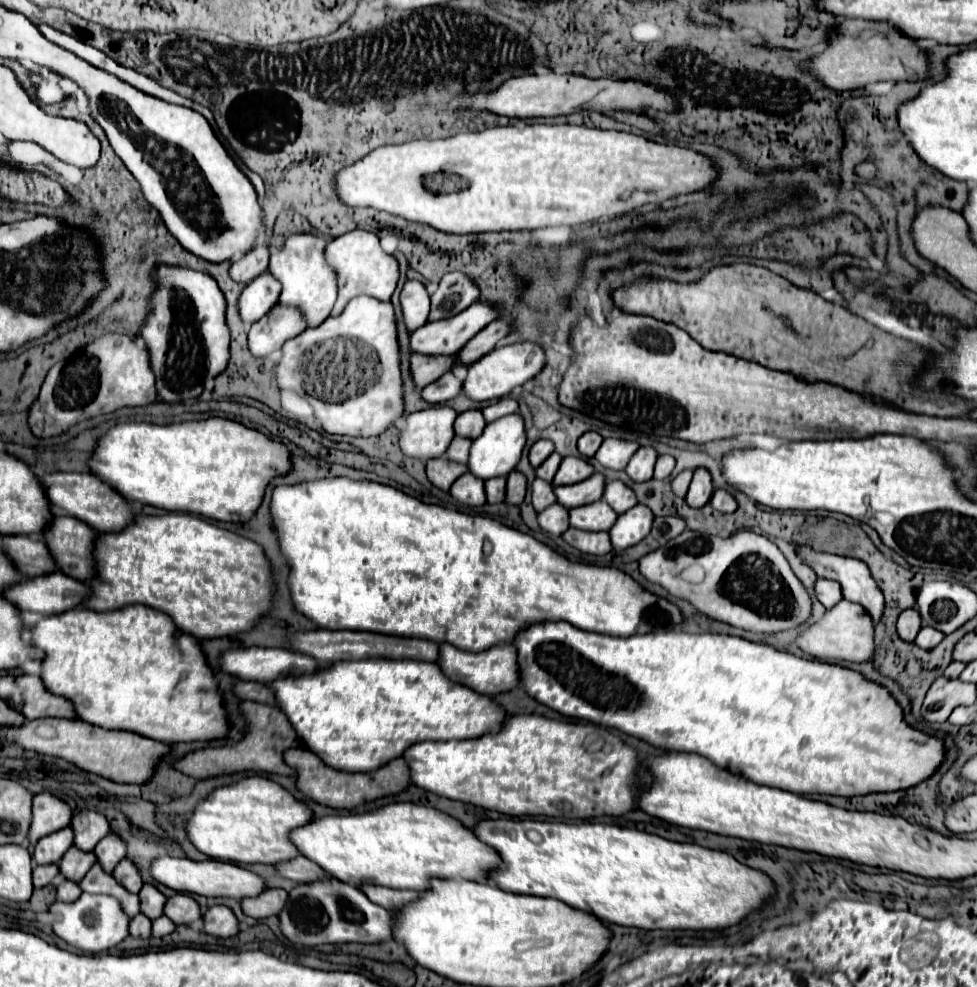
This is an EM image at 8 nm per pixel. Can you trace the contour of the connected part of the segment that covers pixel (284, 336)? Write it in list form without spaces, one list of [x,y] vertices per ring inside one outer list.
[[[276,304],[270,314],[254,322],[248,330],[248,350],[252,356],[262,358],[274,350],[280,350],[282,344],[306,328],[300,310]]]

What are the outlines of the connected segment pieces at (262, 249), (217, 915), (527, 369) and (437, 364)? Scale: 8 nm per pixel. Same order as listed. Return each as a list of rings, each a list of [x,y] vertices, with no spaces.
[[[258,244],[252,252],[244,254],[240,260],[232,262],[230,266],[230,278],[240,284],[240,288],[246,288],[248,282],[252,282],[258,274],[264,274],[268,268],[270,252],[266,244]]]
[[[212,906],[204,916],[204,932],[218,938],[228,938],[238,932],[238,920],[226,906]]]
[[[516,342],[508,346],[494,348],[468,368],[468,376],[462,382],[462,394],[466,394],[474,402],[484,402],[484,400],[496,400],[506,394],[510,394],[516,386],[522,386],[528,382],[532,376],[540,372],[544,366],[544,350],[538,344],[532,342]]]
[[[412,354],[410,356],[410,372],[416,388],[424,388],[436,378],[440,378],[444,372],[450,370],[452,366],[452,356],[422,356],[422,354]]]

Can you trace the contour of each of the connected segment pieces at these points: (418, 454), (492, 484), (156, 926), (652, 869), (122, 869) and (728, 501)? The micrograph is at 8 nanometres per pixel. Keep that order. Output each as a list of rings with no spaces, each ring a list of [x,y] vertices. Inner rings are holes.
[[[430,406],[426,410],[410,414],[406,418],[406,426],[404,426],[404,430],[400,432],[400,438],[398,438],[402,454],[410,456],[410,458],[418,458],[418,460],[440,458],[446,452],[446,448],[452,442],[452,438],[454,438],[452,424],[454,424],[456,416],[458,414],[450,406]]]
[[[500,476],[500,478],[490,478],[486,484],[486,498],[488,498],[488,504],[498,504],[498,502],[504,502],[504,488],[506,488],[506,478]]]
[[[166,916],[152,920],[152,936],[166,936],[166,934],[174,932],[174,928],[176,928],[176,924]]]
[[[480,820],[474,828],[480,842],[492,846],[500,856],[500,866],[486,872],[488,882],[506,892],[532,894],[544,898],[556,898],[576,910],[594,914],[602,922],[636,926],[642,930],[716,930],[728,928],[740,922],[752,908],[760,906],[774,886],[770,878],[758,870],[752,870],[736,862],[730,854],[710,850],[698,844],[680,844],[660,838],[656,834],[640,832],[634,828],[620,828],[598,822],[562,822],[562,820]],[[534,830],[542,836],[540,842],[532,842],[528,832]]]
[[[122,858],[122,860],[116,864],[112,876],[116,878],[116,882],[120,882],[120,884],[122,884],[128,892],[132,892],[132,894],[138,894],[140,888],[142,888],[140,874],[138,874],[136,866],[134,866],[128,858]]]
[[[716,490],[714,496],[710,498],[710,506],[718,512],[734,512],[736,510],[736,500],[726,490]]]

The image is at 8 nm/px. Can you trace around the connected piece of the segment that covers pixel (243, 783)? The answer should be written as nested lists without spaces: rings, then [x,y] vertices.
[[[256,774],[218,786],[202,798],[188,816],[186,836],[200,852],[216,860],[238,864],[276,864],[300,854],[288,840],[288,832],[306,824],[310,818],[312,812],[306,804],[298,802],[274,780]]]

